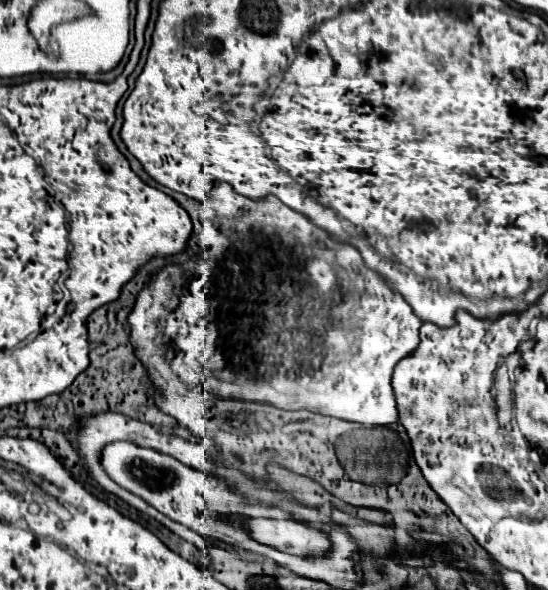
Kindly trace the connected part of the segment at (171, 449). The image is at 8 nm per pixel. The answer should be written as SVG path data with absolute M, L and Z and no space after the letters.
M105 412L105 414L97 414L97 416L91 416L91 418L85 418L83 422L81 422L81 430L79 430L79 434L77 434L77 442L79 442L79 454L85 458L85 462L87 462L87 470L89 470L89 474L105 488L105 490L109 490L109 492L113 492L113 494L117 494L119 498L123 498L129 506L133 506L133 508L137 508L139 512L145 512L145 514L149 514L151 518L155 518L155 520L159 520L163 526L167 526L171 532L175 532L177 536L181 536L183 540L187 540L187 542L191 542L191 544L195 544L199 550L205 550L207 548L207 540L203 538L203 536L199 536L197 532L193 532L191 528L187 528L187 526L183 526L183 524L177 524L177 522L173 522L173 520L169 520L167 516L163 516L163 514L159 514L153 506L149 506L145 500L141 500L139 496L133 496L133 494L129 494L129 490L125 490L125 488L121 488L119 484L115 484L111 478L109 478L109 474L103 470L103 466L99 464L99 454L103 452L103 446L107 446L107 444L111 444L111 442L115 442L115 440L127 440L127 442L133 442L133 444L139 444L139 446L147 446L147 448L155 448L155 450L159 450L159 452L163 452L163 454L175 454L175 434L163 434L163 432L159 432L159 430L155 430L151 424L145 424L145 422L139 422L139 420L133 420L133 418L129 418L129 416L123 416L123 414L115 414L115 412Z

